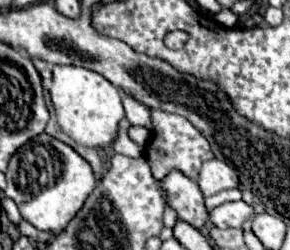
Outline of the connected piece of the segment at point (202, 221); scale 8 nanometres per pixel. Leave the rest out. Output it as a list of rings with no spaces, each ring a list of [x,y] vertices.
[[[171,172],[167,178],[163,178],[163,190],[167,190],[167,204],[177,210],[179,218],[197,230],[203,230],[203,226],[209,222],[209,210],[205,208],[197,182],[179,172]]]

